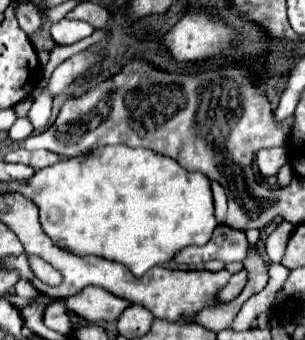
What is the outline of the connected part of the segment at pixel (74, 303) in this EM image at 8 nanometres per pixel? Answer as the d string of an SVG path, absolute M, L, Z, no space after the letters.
M88 286L80 290L76 296L62 298L66 312L74 312L88 322L112 322L118 320L120 314L132 304L130 300L118 298L98 286Z

